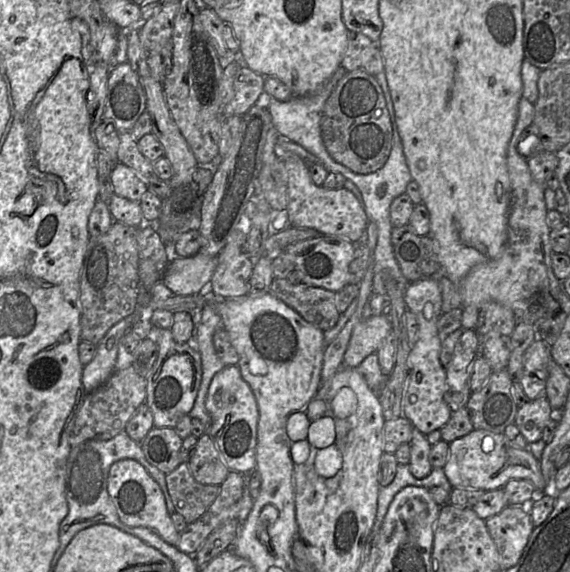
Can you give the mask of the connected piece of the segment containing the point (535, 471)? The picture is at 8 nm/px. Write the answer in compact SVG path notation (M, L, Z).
M474 429L467 435L449 443L450 452L442 468L453 488L493 491L503 488L510 480L531 482L537 493L545 493L546 482L539 460L526 449L513 446L504 433Z

